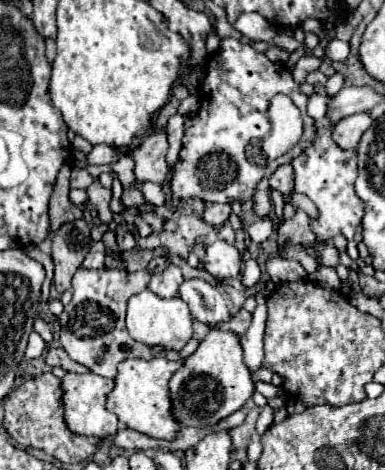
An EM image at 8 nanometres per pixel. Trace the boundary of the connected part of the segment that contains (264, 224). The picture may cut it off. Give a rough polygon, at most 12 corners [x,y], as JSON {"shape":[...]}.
{"shape":[[259,219],[247,229],[251,241],[263,243],[273,231],[271,219]]}

